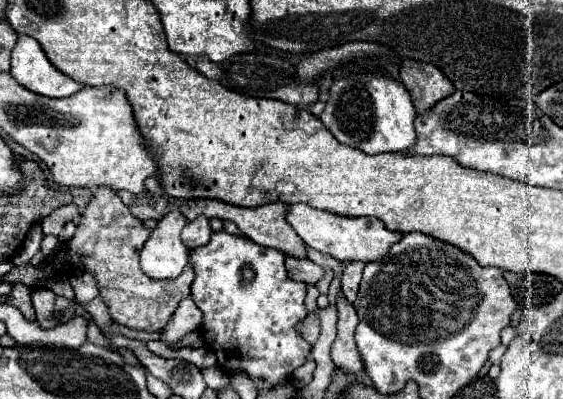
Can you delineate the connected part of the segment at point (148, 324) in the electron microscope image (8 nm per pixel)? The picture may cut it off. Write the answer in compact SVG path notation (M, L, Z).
M100 187L94 199L88 203L74 237L60 251L64 257L60 273L68 275L78 267L86 267L94 273L100 289L102 301L108 305L110 317L124 327L140 331L162 331L172 319L178 303L190 295L190 285L194 281L194 269L188 263L178 279L154 281L140 269L138 255L150 237L150 229L130 213L130 209L120 201L120 197L108 189Z

